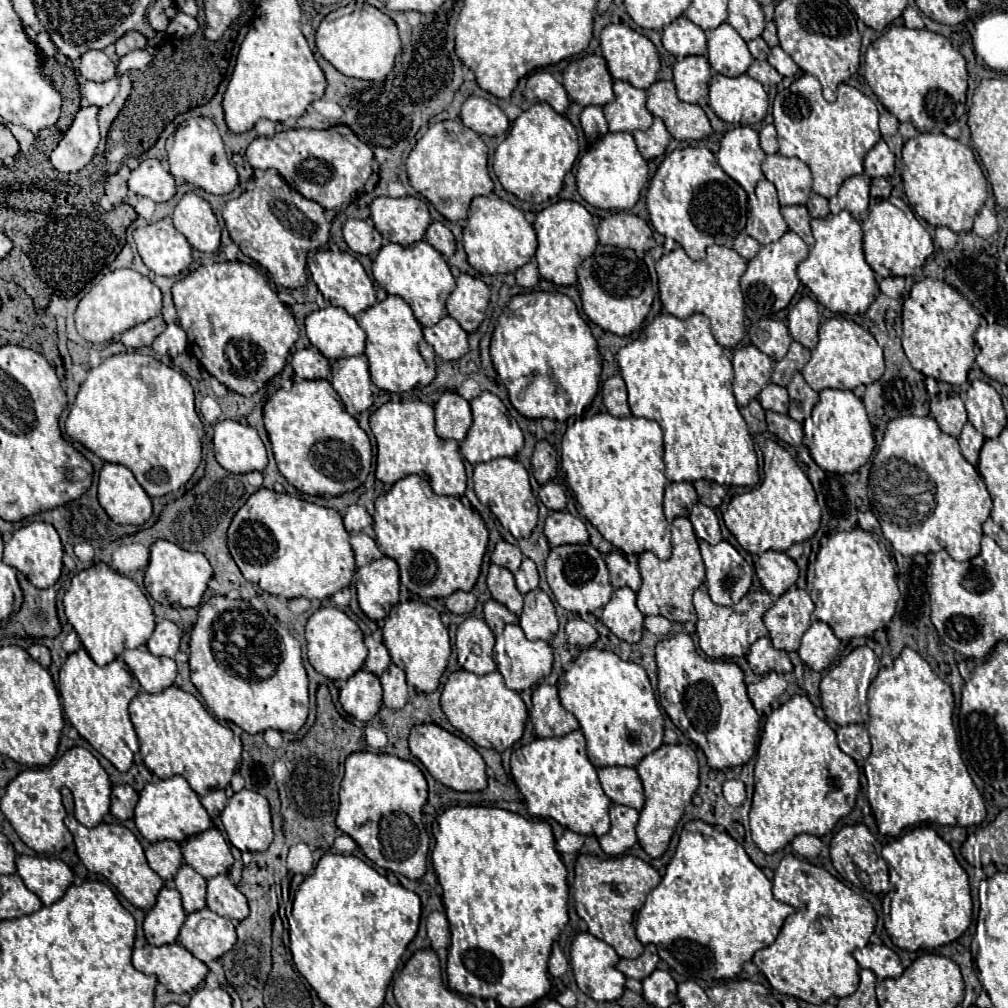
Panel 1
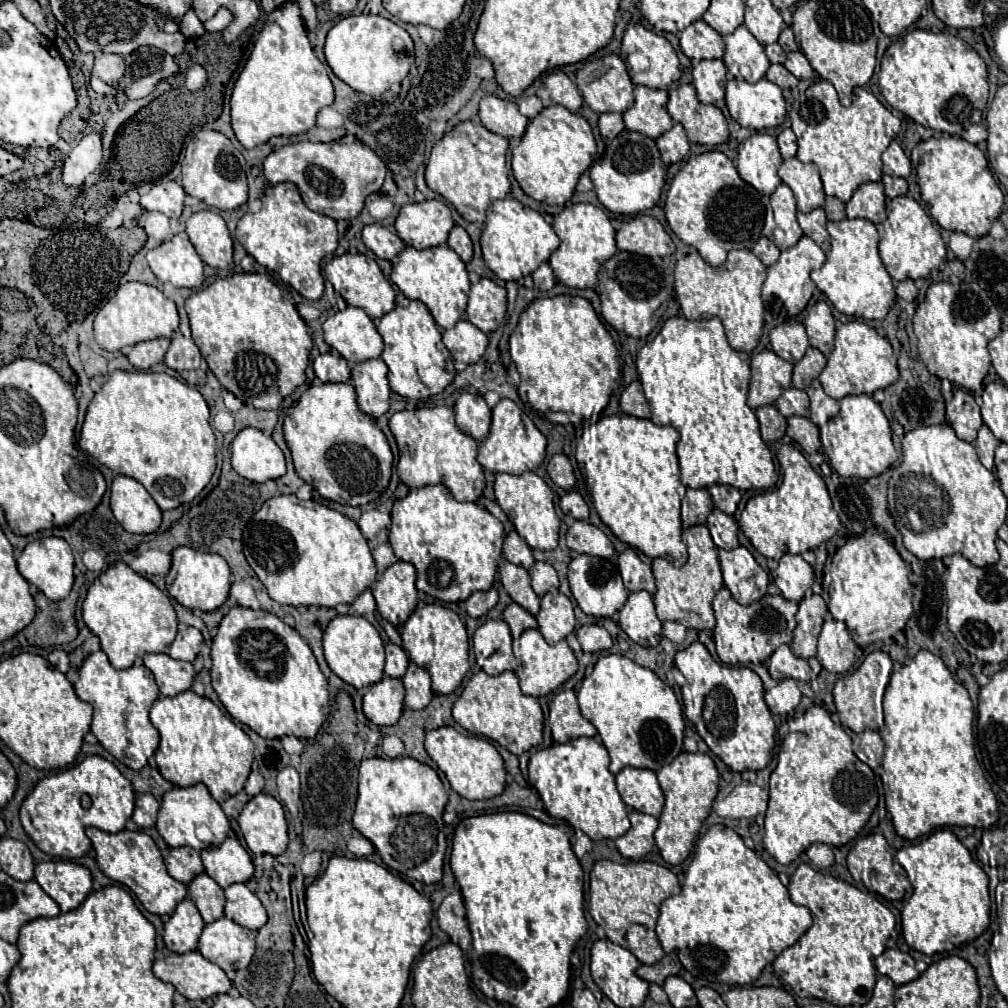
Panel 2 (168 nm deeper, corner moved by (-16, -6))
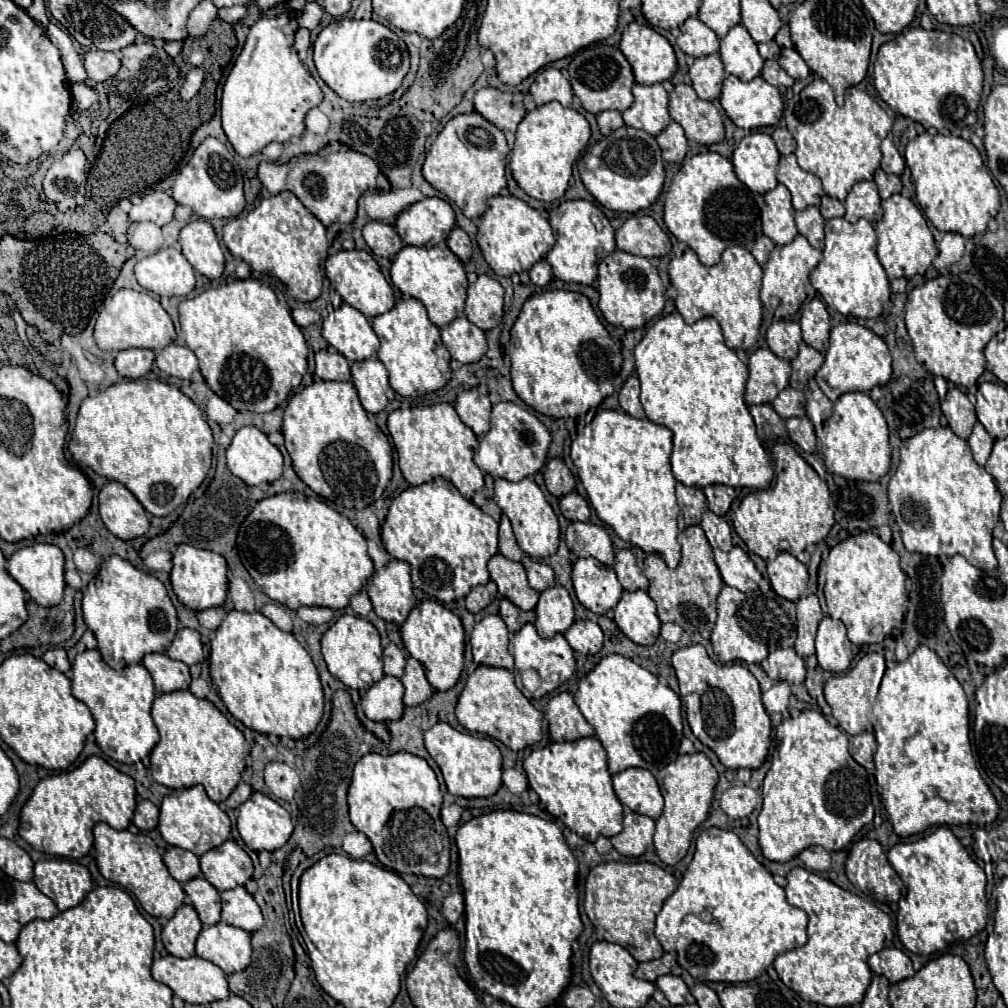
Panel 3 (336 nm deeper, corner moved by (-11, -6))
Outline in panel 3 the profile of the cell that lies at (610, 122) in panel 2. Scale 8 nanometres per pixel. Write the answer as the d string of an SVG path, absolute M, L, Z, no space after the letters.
M601 112L601 114L597 114L597 124L599 124L601 134L609 136L613 130L623 126L621 112Z

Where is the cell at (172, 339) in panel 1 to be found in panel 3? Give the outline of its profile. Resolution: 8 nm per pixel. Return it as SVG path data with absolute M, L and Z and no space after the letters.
M169 344L167 348L157 352L155 364L161 372L181 378L181 380L187 380L197 370L197 356L187 346Z

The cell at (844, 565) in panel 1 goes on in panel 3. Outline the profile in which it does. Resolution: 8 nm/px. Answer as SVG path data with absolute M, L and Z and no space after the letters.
M873 532L849 535L831 548L829 558L818 571L817 593L824 614L841 620L853 644L883 642L883 638L903 622L907 574L899 566L897 552Z

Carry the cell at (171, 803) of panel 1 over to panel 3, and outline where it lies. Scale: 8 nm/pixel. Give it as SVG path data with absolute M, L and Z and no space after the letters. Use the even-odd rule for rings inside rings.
M191 786L185 790L175 790L173 794L163 798L161 816L159 816L159 832L167 844L183 848L183 850L191 850L193 854L201 856L229 838L231 820L213 800L209 800L203 786ZM205 834L209 836L209 840L201 842Z

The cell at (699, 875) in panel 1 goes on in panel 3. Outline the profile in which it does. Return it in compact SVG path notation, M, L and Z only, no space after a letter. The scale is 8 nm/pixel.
M709 828L695 840L693 860L683 874L679 888L665 900L657 916L655 936L665 952L677 952L679 964L701 982L749 982L761 976L773 960L807 942L807 914L785 900L785 892L775 884L771 872L755 860L747 846L731 832Z

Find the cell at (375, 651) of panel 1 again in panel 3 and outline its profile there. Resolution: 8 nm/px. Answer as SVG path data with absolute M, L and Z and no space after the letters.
M389 644L383 650L383 664L385 664L383 672L387 676L401 678L403 676L403 670L405 670L405 656L403 656L403 652L395 644Z

